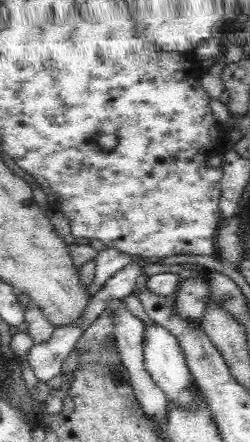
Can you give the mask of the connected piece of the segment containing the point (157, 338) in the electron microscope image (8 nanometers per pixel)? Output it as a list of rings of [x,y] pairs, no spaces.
[[[162,326],[146,328],[144,334],[144,366],[156,385],[164,391],[169,401],[182,407],[193,407],[193,382],[191,382],[192,373],[186,363],[184,351],[178,342],[178,339],[172,337],[172,334]]]

